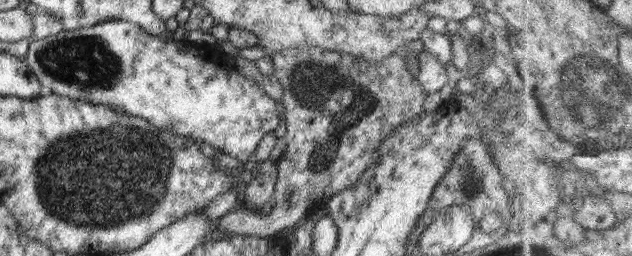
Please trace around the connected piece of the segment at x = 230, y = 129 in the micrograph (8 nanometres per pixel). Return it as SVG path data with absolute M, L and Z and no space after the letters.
M110 20L101 24L91 25L90 27L76 28L75 30L63 29L54 35L46 36L46 38L31 40L30 48L27 50L24 60L28 64L31 72L38 78L40 84L44 86L45 92L54 93L58 96L67 96L72 100L89 102L90 104L103 104L113 108L116 112L139 116L143 120L147 120L147 123L150 123L152 126L177 134L178 136L189 137L196 142L204 140L208 151L219 150L221 153L237 159L237 163L244 167L251 164L255 149L259 147L260 140L263 136L269 134L269 132L274 132L282 121L281 114L277 112L278 102L269 97L259 83L243 76L237 70L231 70L227 66L219 66L219 64L211 61L207 62L206 59L204 60L199 57L198 48L187 40L181 40L180 38L173 41L161 40L158 36L145 32L142 27L123 20Z

